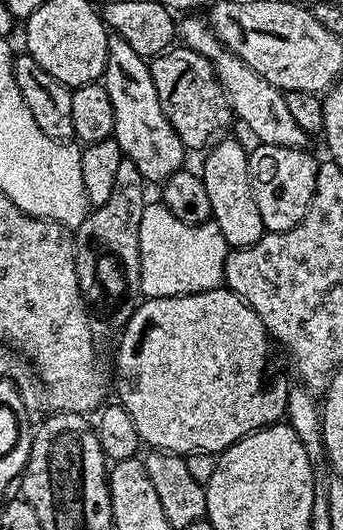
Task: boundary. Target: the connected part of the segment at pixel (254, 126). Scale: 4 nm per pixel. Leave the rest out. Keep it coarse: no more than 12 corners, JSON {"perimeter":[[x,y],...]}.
{"perimeter":[[205,17],[177,23],[181,45],[214,66],[226,101],[267,146],[308,136],[285,93],[252,72]]}

